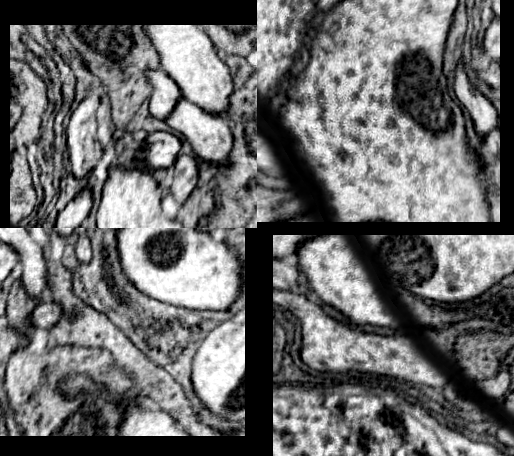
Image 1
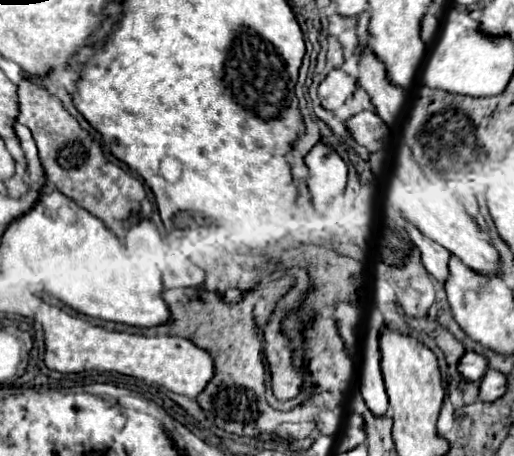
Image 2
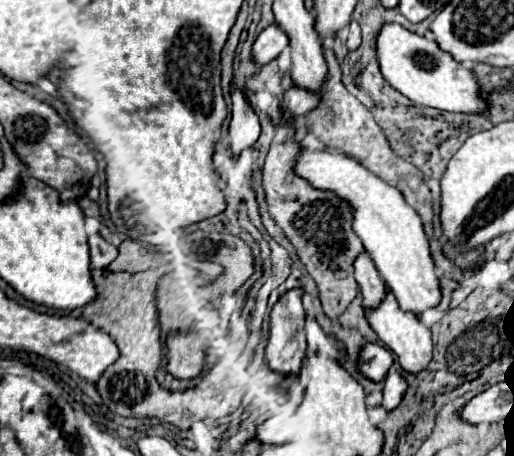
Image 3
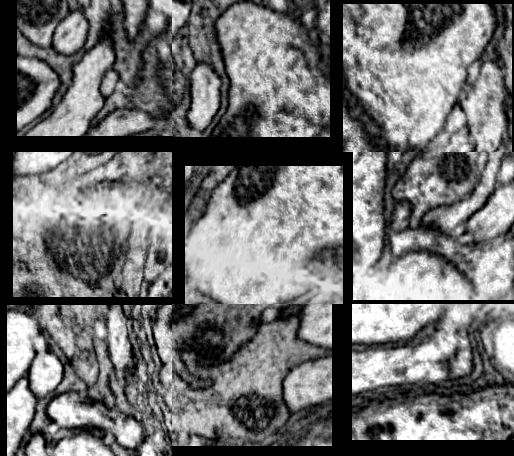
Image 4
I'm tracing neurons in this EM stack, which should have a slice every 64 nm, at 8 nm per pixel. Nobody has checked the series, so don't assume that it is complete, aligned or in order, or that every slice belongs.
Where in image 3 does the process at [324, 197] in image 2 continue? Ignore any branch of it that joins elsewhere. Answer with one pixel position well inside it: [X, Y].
[244, 130]

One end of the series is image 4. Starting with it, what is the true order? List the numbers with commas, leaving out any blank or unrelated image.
4, 1, 3, 2

